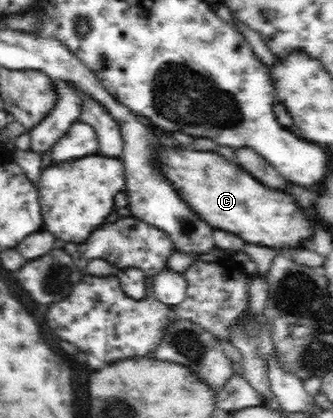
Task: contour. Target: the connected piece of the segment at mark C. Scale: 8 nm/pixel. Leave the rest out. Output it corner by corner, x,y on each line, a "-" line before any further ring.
169,147
169,155
165,155
165,167
169,167
169,175
173,175
173,183
181,187
181,195
189,199
189,207
205,219
211,227
231,231
235,235
245,239
247,243
257,243
263,247
297,247
303,243
303,239
313,235
313,225
305,211
301,211
289,193
279,193
281,189
271,189
267,184
257,180
255,176
245,171
238,165
234,165
219,155
216,151
189,151
179,147

